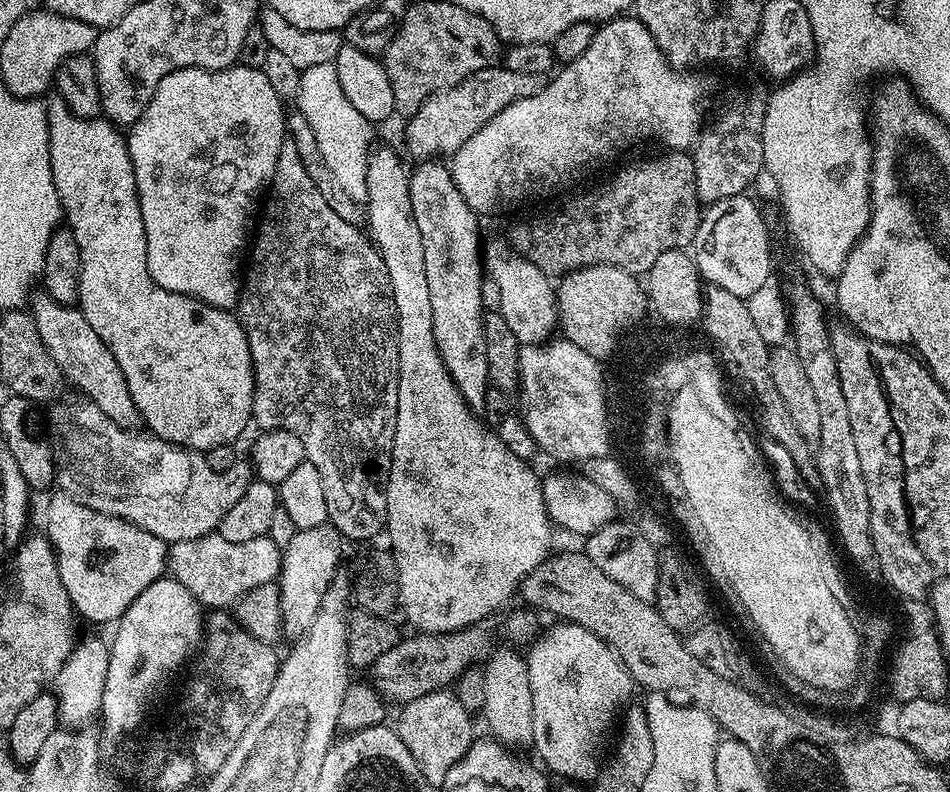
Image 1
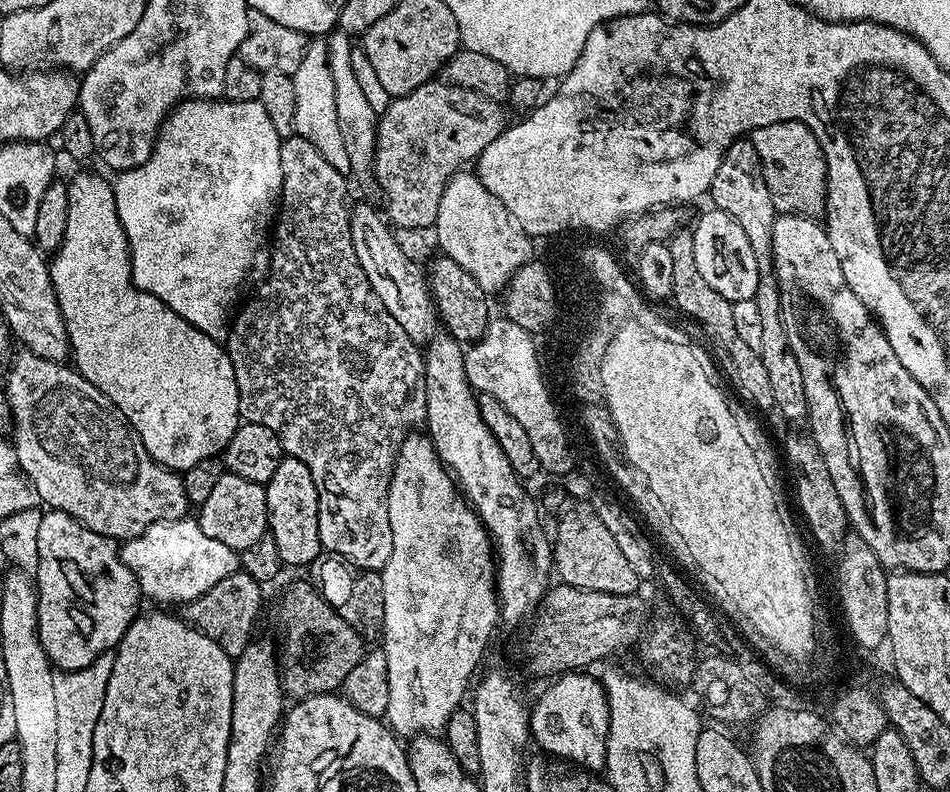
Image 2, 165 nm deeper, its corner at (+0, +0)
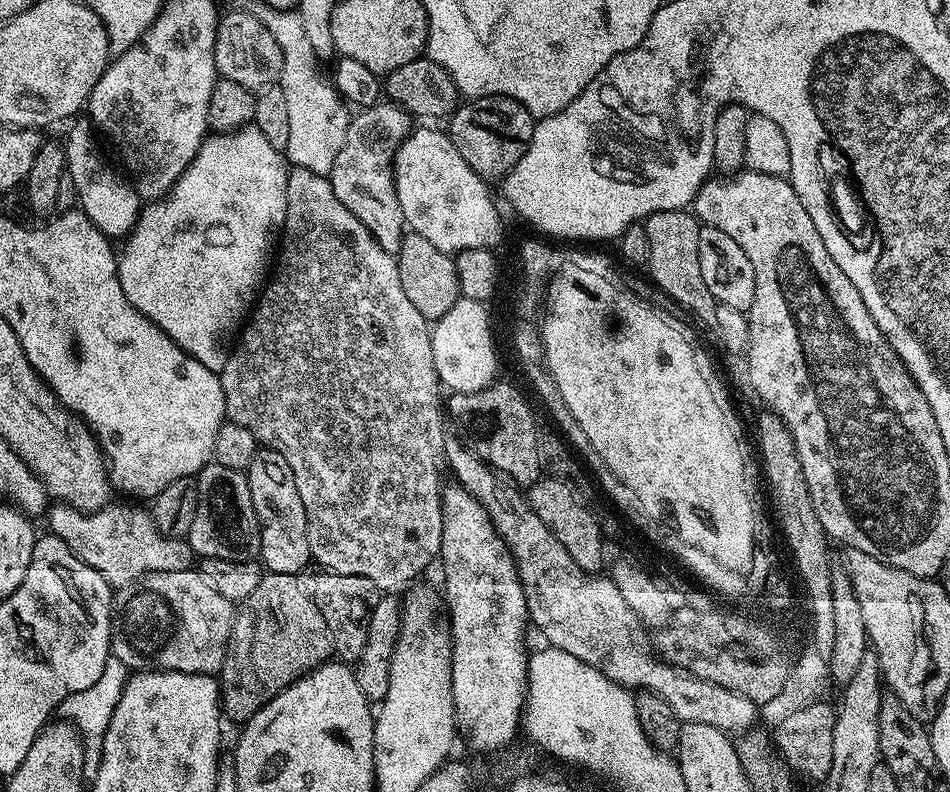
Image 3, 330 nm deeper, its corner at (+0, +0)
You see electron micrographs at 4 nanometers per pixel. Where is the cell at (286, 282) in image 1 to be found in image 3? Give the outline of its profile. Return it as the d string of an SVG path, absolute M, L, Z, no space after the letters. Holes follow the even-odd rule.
M297 166L289 167L288 170L288 189L286 190L286 218L282 235L278 240L278 259L275 261L274 267L270 272L270 279L265 283L251 313L250 319L243 325L242 331L239 333L238 339L235 341L234 347L229 351L228 361L224 367L224 371L219 373L222 388L224 390L224 410L227 419L238 426L246 426L246 430L250 430L250 434L254 434L254 438L265 448L273 448L278 454L282 454L282 458L286 458L286 462L290 462L290 470L294 470L294 486L298 486L298 494L302 494L302 506L306 510L306 518L308 519L308 541L310 542L310 550L312 551L312 560L315 563L320 563L321 569L329 572L341 572L347 576L361 576L362 578L370 578L370 582L374 582L377 588L381 590L400 590L403 584L411 585L419 572L424 572L428 568L428 563L431 560L435 561L440 554L442 546L442 506L440 498L442 495L442 483L440 484L440 464L442 466L442 457L444 455L444 438L446 429L444 429L444 416L446 420L446 412L442 407L442 396L440 400L440 392L442 386L440 379L437 378L434 370L434 358L432 357L432 341L430 336L430 324L425 320L422 314L418 314L418 310L414 310L414 305L410 302L410 298L406 298L406 294L402 291L402 278L398 278L398 266L396 265L396 257L393 253L382 250L382 246L376 241L367 226L358 218L346 210L346 206L342 206L342 202L338 200L338 194L334 194L334 186L328 176L319 176L314 170L299 168Z

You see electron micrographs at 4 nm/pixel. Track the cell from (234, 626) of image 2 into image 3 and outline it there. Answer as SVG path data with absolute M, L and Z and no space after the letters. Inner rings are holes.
M188 567L173 572L150 572L131 585L132 593L124 600L124 617L115 621L112 629L111 655L121 660L129 670L171 670L173 672L193 672L194 674L216 674L224 666L224 658L228 655L228 646L232 638L232 622L236 618L237 609L233 601L227 600L214 588L195 567Z

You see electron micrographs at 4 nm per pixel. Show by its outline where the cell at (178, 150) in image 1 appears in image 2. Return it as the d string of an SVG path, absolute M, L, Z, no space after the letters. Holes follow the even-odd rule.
M223 98L182 100L164 117L164 123L160 125L160 135L156 138L156 145L150 158L146 158L146 162L142 162L142 166L119 173L115 177L117 180L111 181L118 218L122 222L122 230L126 230L128 239L128 249L132 259L132 285L140 292L154 294L154 298L166 302L166 306L170 306L170 310L174 310L174 314L186 318L186 322L190 322L190 326L202 330L202 334L221 342L227 341L230 317L237 305L241 303L240 287L247 282L248 275L252 272L256 282L260 282L268 274L270 229L273 227L274 217L278 212L280 191L282 190L281 139L278 130L274 130L274 126L270 123L270 117L266 114L266 106L262 106L260 100L250 102L234 102Z

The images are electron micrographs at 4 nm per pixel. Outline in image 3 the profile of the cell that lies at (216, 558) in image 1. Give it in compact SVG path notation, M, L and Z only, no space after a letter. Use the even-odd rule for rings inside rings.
M63 502L53 503L46 514L46 521L50 524L49 531L66 542L67 546L77 559L88 564L91 568L98 569L114 586L120 583L133 583L150 572L173 572L191 567L194 562L194 553L185 539L170 537L160 532L147 509L136 506L114 506L108 504L96 512L78 511L76 507Z

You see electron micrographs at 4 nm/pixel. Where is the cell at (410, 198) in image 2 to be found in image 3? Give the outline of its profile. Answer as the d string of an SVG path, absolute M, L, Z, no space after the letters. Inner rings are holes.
M391 102L369 104L357 112L360 113L349 119L342 150L338 150L338 158L334 158L330 173L334 194L338 194L338 200L346 210L367 226L382 250L395 254L400 251L406 225L396 193L394 153L410 131L410 116L399 104Z

